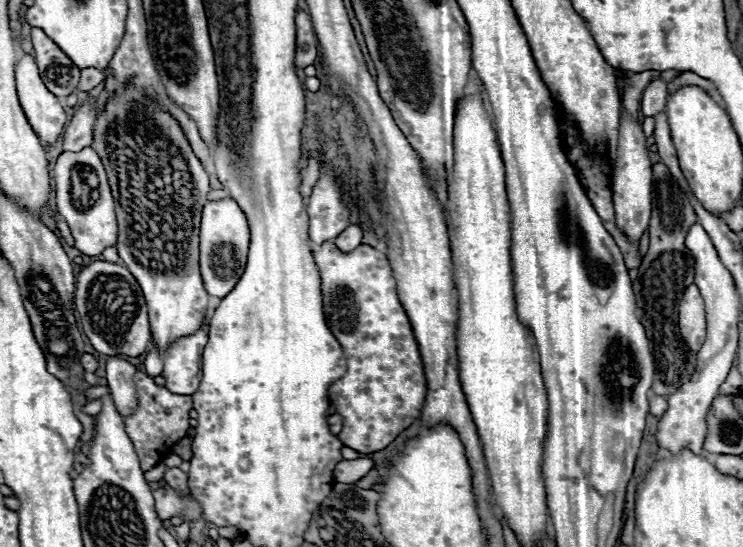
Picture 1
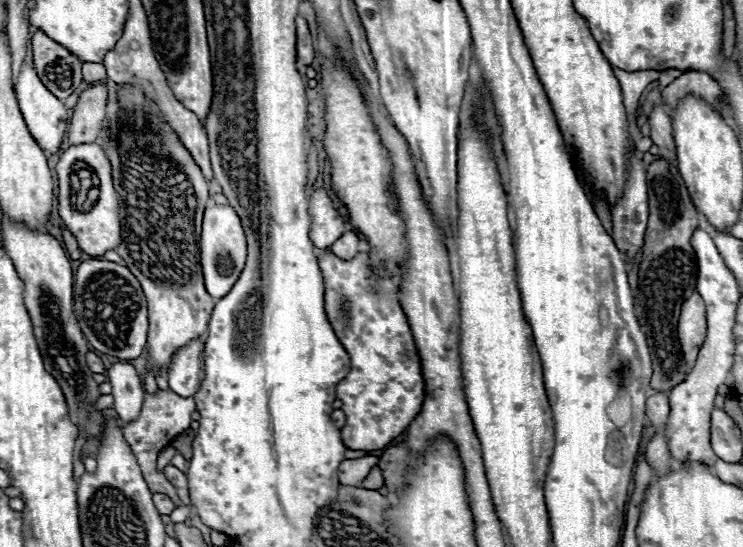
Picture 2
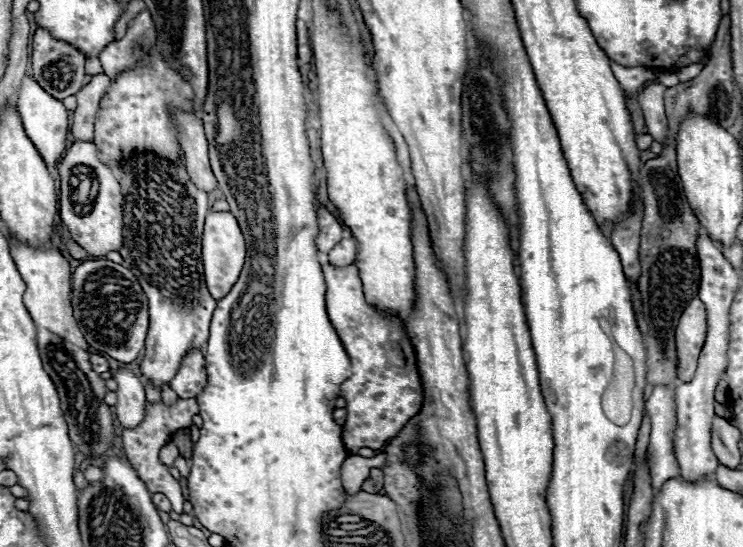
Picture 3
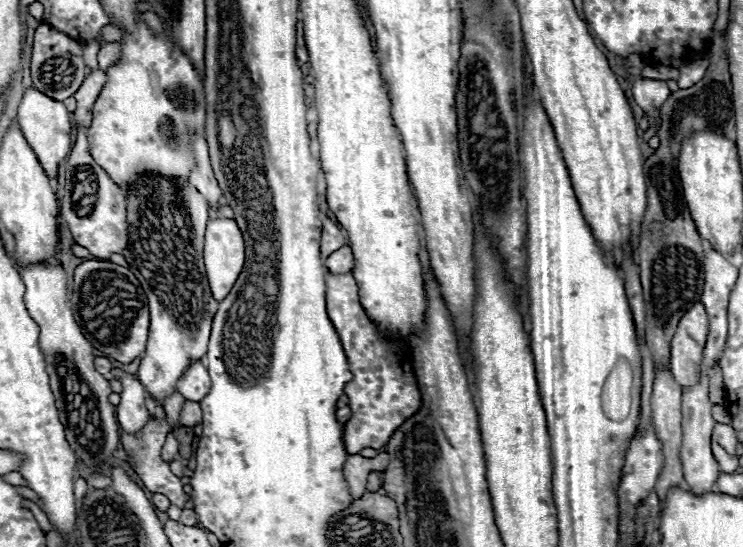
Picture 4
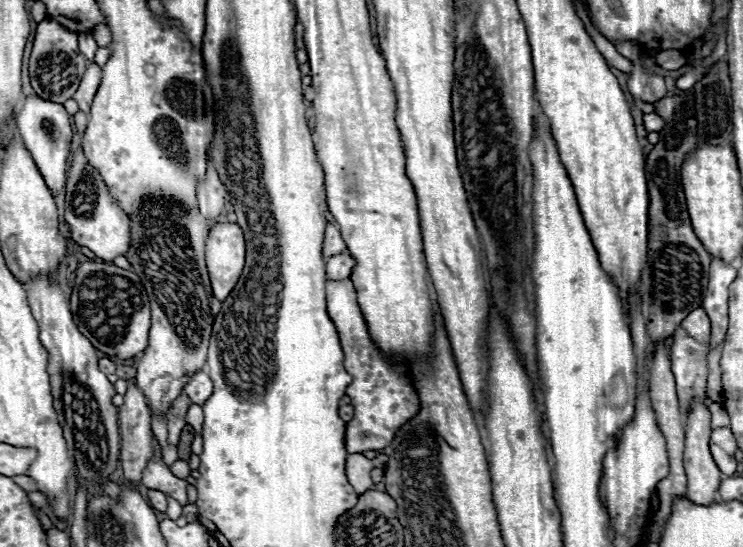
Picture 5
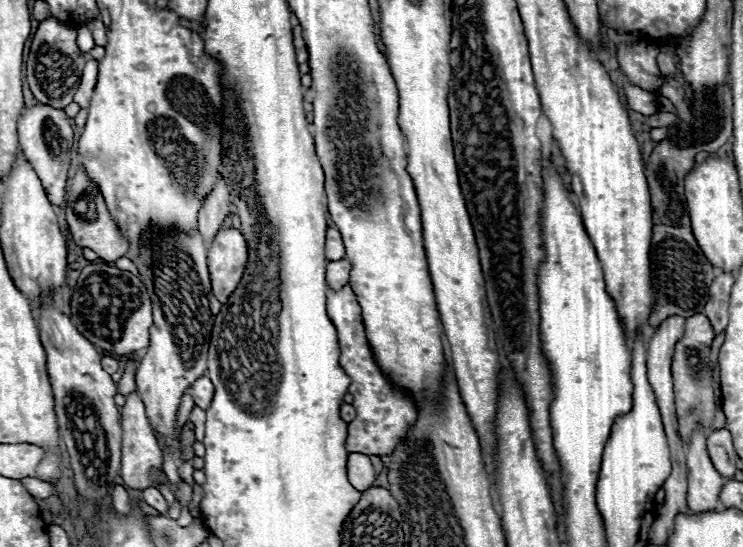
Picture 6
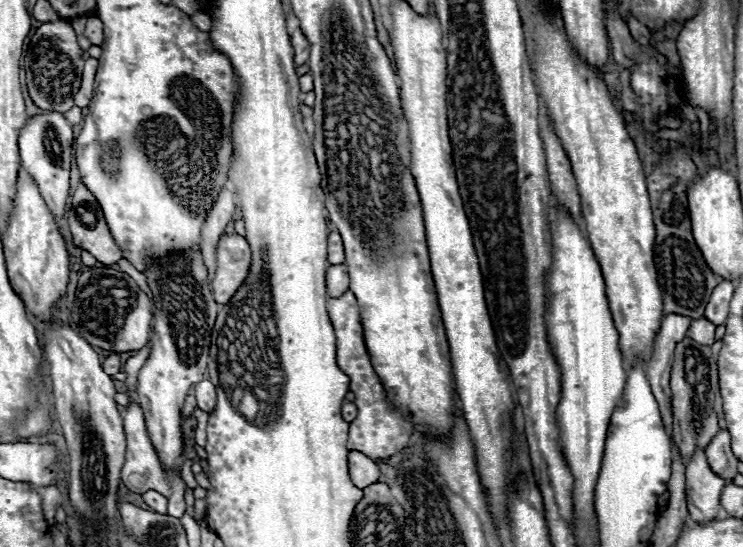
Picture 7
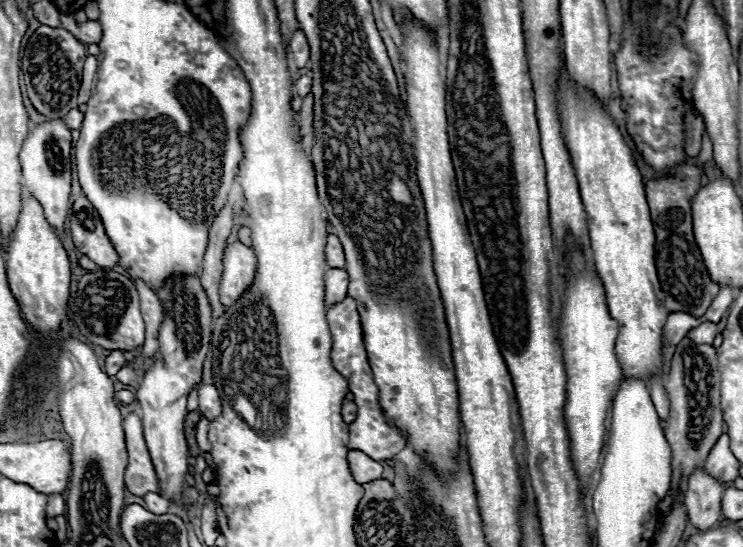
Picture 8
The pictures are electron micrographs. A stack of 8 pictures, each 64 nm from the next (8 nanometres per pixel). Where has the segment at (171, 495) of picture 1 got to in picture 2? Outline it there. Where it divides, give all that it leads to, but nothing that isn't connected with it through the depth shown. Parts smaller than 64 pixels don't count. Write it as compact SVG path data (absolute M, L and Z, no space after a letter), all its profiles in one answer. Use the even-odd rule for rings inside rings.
M160 492L154 494L154 504L156 504L156 508L158 508L158 512L162 516L170 516L172 510L176 508L176 504L172 502L172 498L168 494L160 494Z

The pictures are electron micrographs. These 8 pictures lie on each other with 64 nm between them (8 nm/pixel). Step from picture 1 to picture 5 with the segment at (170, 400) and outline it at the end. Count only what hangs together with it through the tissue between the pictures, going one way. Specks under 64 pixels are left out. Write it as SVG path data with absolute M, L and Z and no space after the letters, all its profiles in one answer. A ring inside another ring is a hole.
M190 404L188 412L186 412L186 424L190 424L190 426L200 434L200 432L202 432L202 422L204 422L202 406L198 406L198 404ZM154 438L154 456L148 460L144 474L142 474L142 484L150 490L160 490L166 496L172 496L174 500L178 500L182 506L186 506L186 486L188 482L182 478L176 478L168 466L162 460L162 448L158 444L158 440Z

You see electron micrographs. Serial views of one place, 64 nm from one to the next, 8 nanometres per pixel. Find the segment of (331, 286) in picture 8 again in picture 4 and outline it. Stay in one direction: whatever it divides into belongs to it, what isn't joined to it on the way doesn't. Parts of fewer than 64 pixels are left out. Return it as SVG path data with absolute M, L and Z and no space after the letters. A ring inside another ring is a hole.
M344 244L342 248L338 248L336 252L332 252L326 260L328 270L332 270L334 274L344 274L348 270L352 270L354 266L354 256L352 256L352 248L350 244Z

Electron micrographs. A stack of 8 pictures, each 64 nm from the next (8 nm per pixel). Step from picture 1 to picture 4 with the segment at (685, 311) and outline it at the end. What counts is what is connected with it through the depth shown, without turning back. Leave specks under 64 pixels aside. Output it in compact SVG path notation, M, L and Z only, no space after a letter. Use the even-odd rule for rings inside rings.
M696 302L678 324L672 340L670 372L680 386L694 386L700 378L700 360L708 336L708 318L704 306Z

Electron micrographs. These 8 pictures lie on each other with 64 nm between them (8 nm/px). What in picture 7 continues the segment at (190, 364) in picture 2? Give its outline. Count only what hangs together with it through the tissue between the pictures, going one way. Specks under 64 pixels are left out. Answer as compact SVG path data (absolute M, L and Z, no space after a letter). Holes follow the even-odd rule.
M202 380L194 386L194 394L198 400L198 408L202 408L204 412L212 412L216 406L216 388L210 380Z

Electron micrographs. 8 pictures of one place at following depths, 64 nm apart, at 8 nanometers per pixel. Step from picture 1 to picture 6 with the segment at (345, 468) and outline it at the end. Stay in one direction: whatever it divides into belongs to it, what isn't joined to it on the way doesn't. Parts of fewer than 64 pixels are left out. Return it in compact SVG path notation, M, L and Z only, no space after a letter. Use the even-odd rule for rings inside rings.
M358 452L348 454L348 480L360 492L364 492L366 488L372 486L376 476L374 476L372 462L368 460L366 454L358 454Z

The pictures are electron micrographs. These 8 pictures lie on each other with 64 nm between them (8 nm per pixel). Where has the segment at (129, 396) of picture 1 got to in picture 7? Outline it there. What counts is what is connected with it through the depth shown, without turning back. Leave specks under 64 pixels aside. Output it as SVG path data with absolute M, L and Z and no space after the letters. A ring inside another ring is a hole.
M130 402L124 412L126 432L126 462L122 468L122 482L128 490L140 494L140 482L144 490L156 490L170 498L170 486L158 454L150 442L144 414L138 402Z

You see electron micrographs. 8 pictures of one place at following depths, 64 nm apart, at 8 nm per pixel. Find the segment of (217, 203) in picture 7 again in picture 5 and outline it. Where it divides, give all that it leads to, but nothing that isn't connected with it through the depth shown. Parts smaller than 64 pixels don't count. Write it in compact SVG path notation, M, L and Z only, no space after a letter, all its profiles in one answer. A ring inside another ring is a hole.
M206 164L206 174L204 178L196 184L198 190L198 200L200 200L200 210L202 214L210 220L208 226L216 224L216 216L224 212L224 198L226 198L226 190L222 186L222 182L218 180L216 170L212 168L212 164Z

